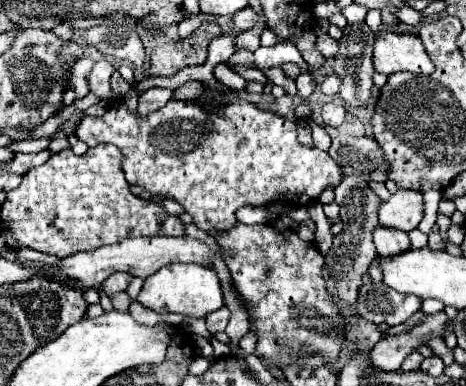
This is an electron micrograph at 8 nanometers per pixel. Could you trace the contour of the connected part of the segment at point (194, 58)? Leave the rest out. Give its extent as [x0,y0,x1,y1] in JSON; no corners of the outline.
[146,22,222,76]

